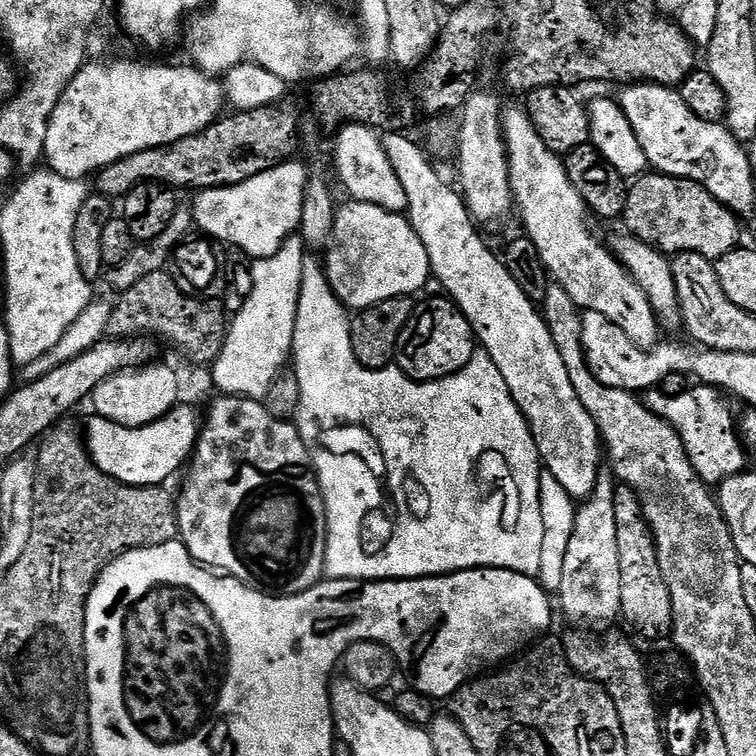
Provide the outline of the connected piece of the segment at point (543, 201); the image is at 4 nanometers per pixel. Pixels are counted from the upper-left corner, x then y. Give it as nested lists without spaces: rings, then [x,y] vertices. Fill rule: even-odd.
[[[523,107],[512,108],[503,113],[502,127],[504,129],[504,145],[508,147],[508,173],[512,183],[512,198],[515,207],[520,208],[520,216],[524,219],[524,228],[527,239],[534,242],[542,262],[548,267],[549,277],[576,304],[576,307],[584,312],[597,312],[606,314],[614,326],[622,326],[626,333],[626,338],[634,342],[639,348],[655,349],[656,345],[661,343],[662,325],[657,317],[656,311],[650,306],[647,294],[638,286],[638,282],[631,276],[617,258],[615,251],[608,248],[588,229],[588,224],[584,221],[586,209],[584,200],[574,190],[570,178],[564,169],[563,159],[557,153],[552,152],[542,142],[542,138],[536,133],[536,128],[532,120],[528,117],[527,111]]]

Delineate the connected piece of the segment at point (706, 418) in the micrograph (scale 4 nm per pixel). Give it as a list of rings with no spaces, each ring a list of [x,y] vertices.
[[[701,385],[691,387],[686,394],[668,396],[655,388],[645,391],[642,399],[652,413],[667,421],[682,438],[687,457],[705,484],[718,486],[745,471],[748,454],[736,431],[736,416],[733,416],[726,404],[727,399],[719,389]]]

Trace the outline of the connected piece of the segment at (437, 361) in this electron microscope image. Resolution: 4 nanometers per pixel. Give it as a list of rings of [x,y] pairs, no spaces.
[[[440,296],[417,303],[412,309],[408,325],[400,335],[394,364],[410,380],[427,382],[453,376],[458,370],[465,368],[478,351],[474,330],[468,319],[460,313],[460,307],[451,298]]]

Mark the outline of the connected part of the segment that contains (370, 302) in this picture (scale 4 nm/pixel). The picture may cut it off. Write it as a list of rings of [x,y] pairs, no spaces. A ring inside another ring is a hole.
[[[348,202],[345,208],[343,205],[337,211],[332,240],[334,243],[327,249],[326,275],[332,291],[349,310],[372,308],[387,300],[412,298],[415,292],[427,286],[428,280],[430,284],[430,258],[407,215],[387,212],[382,206],[373,204]]]

